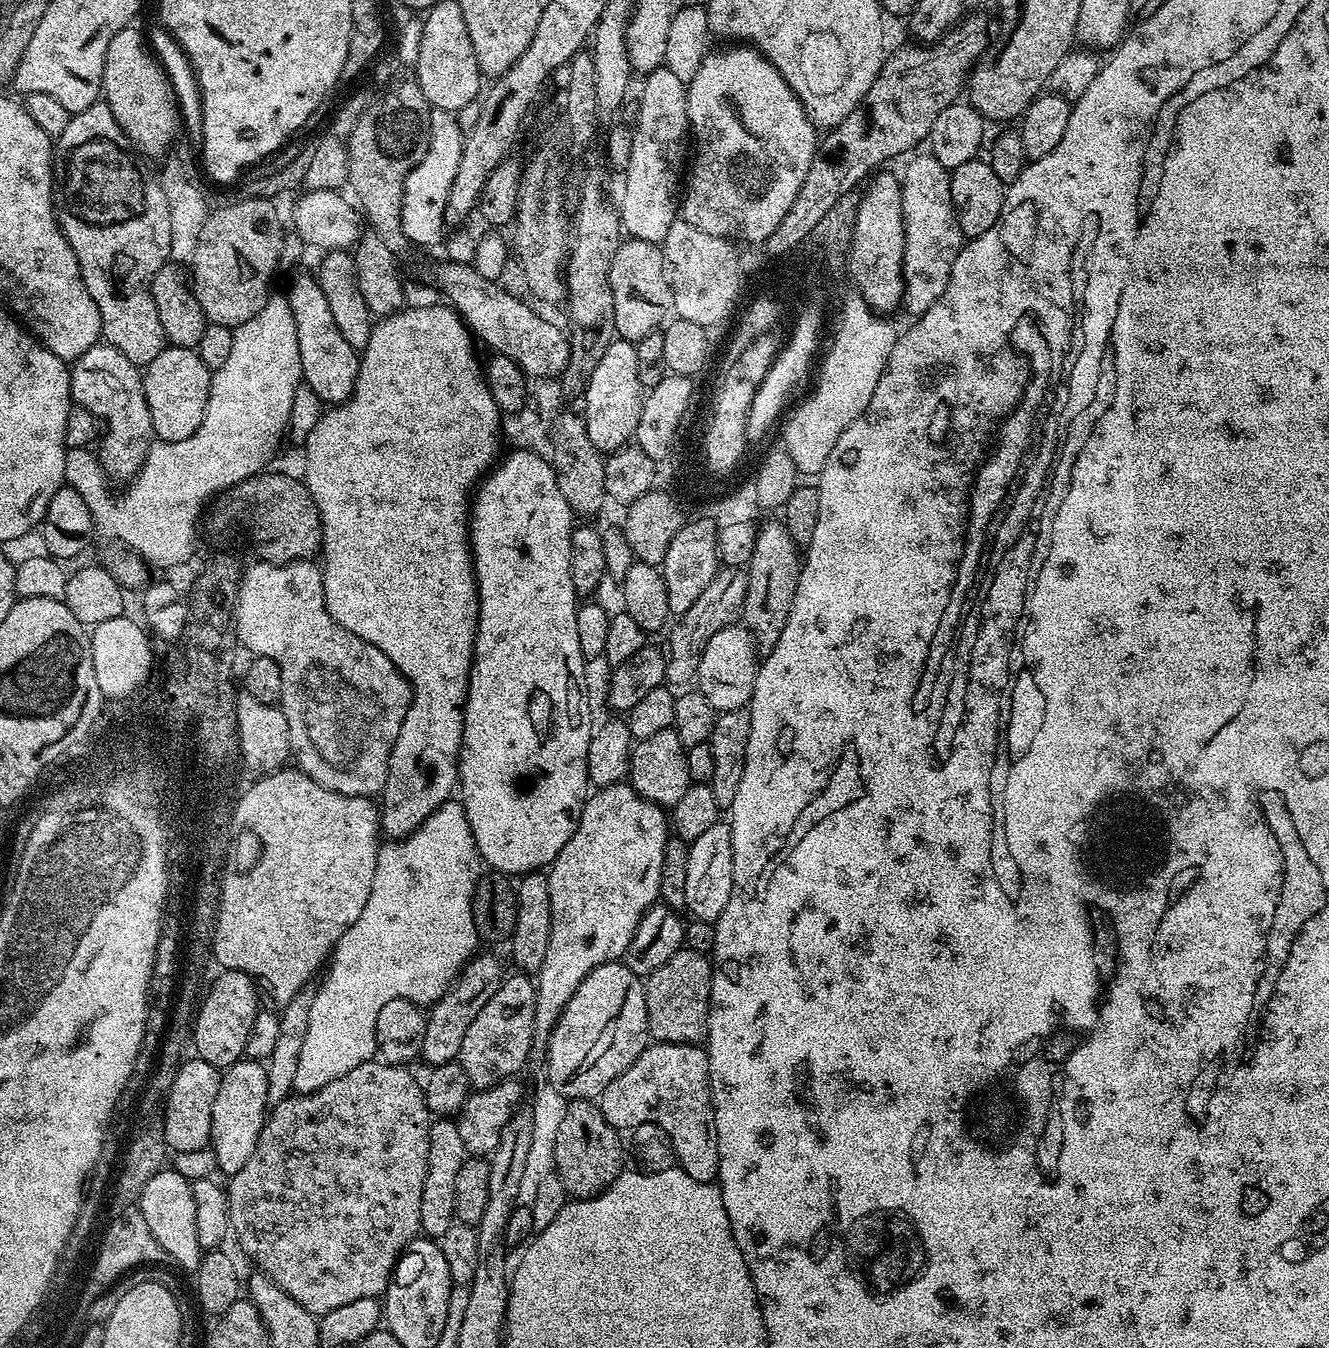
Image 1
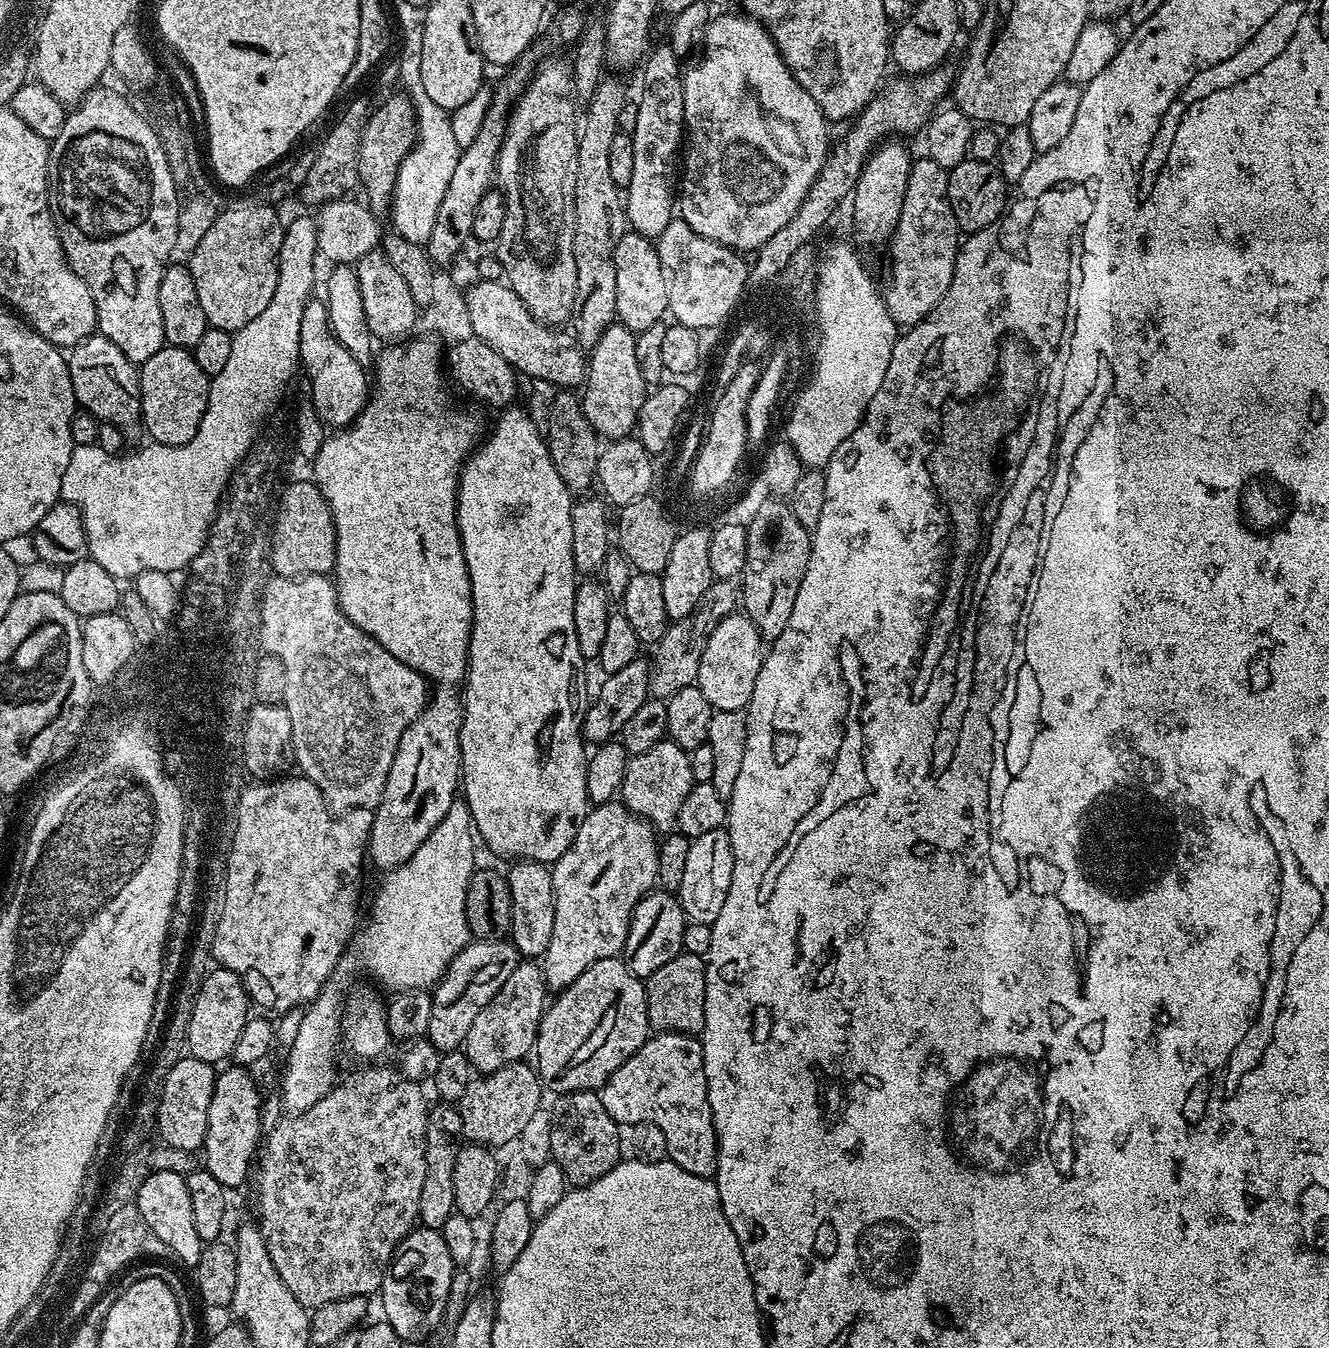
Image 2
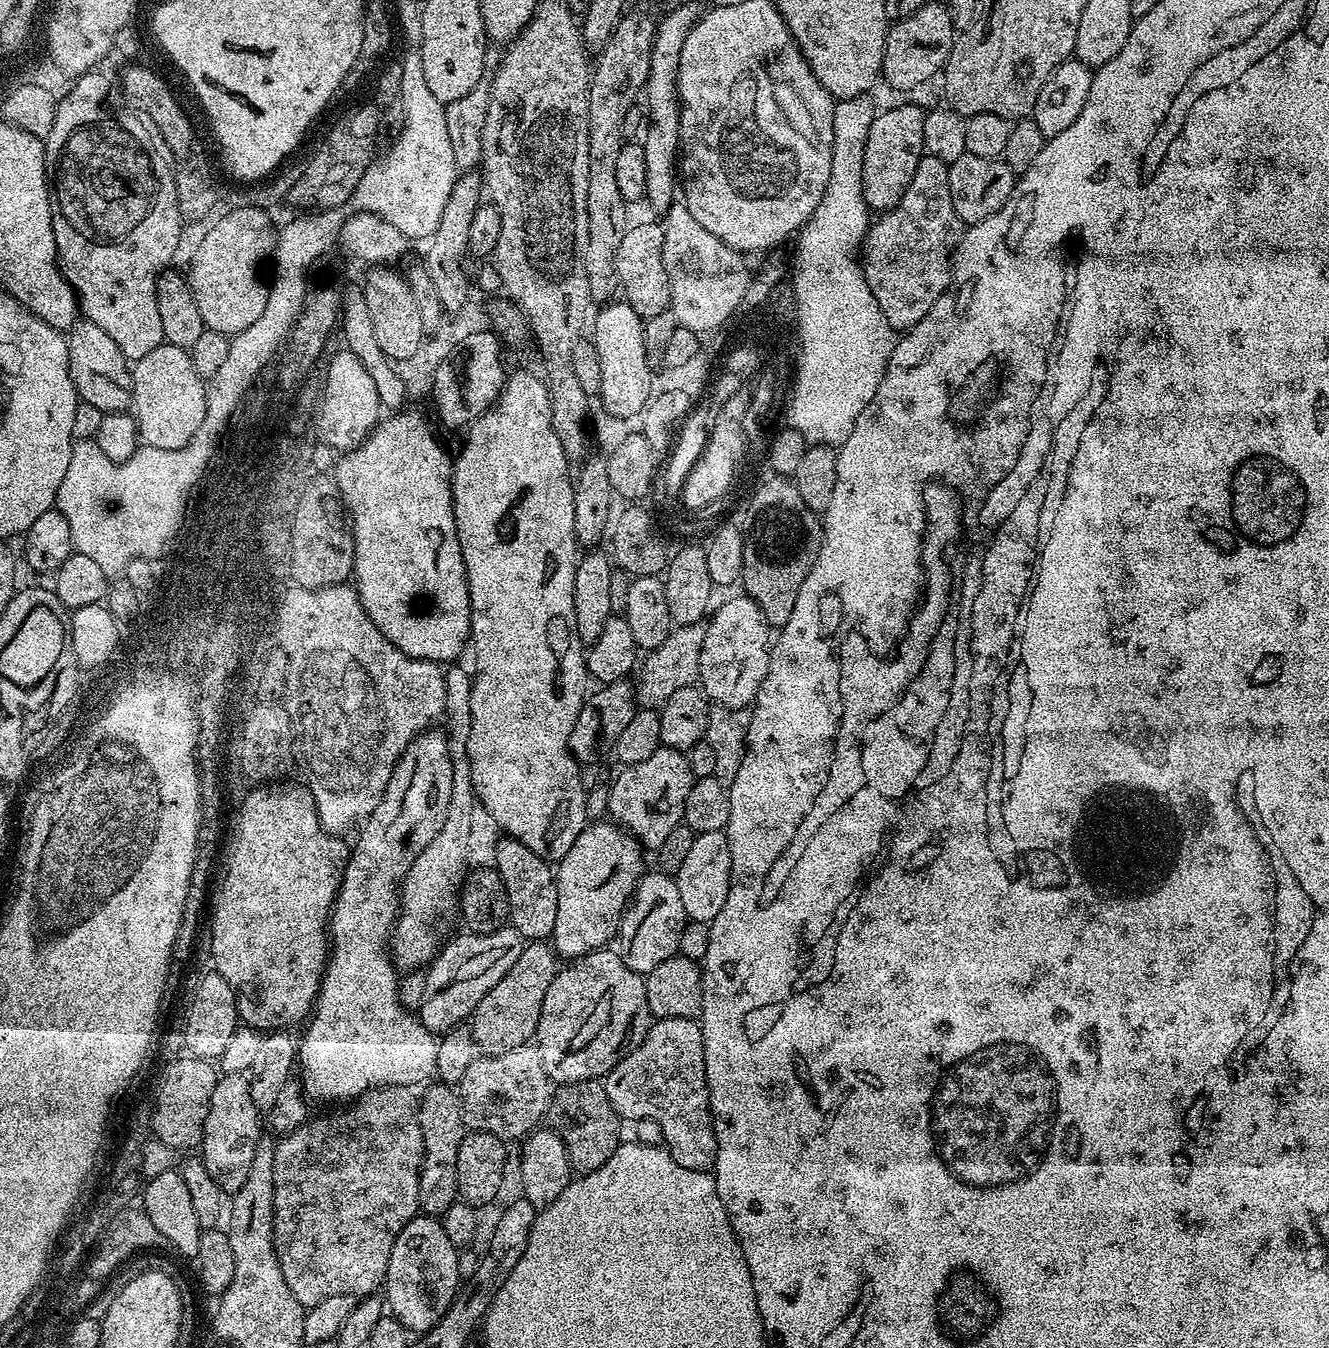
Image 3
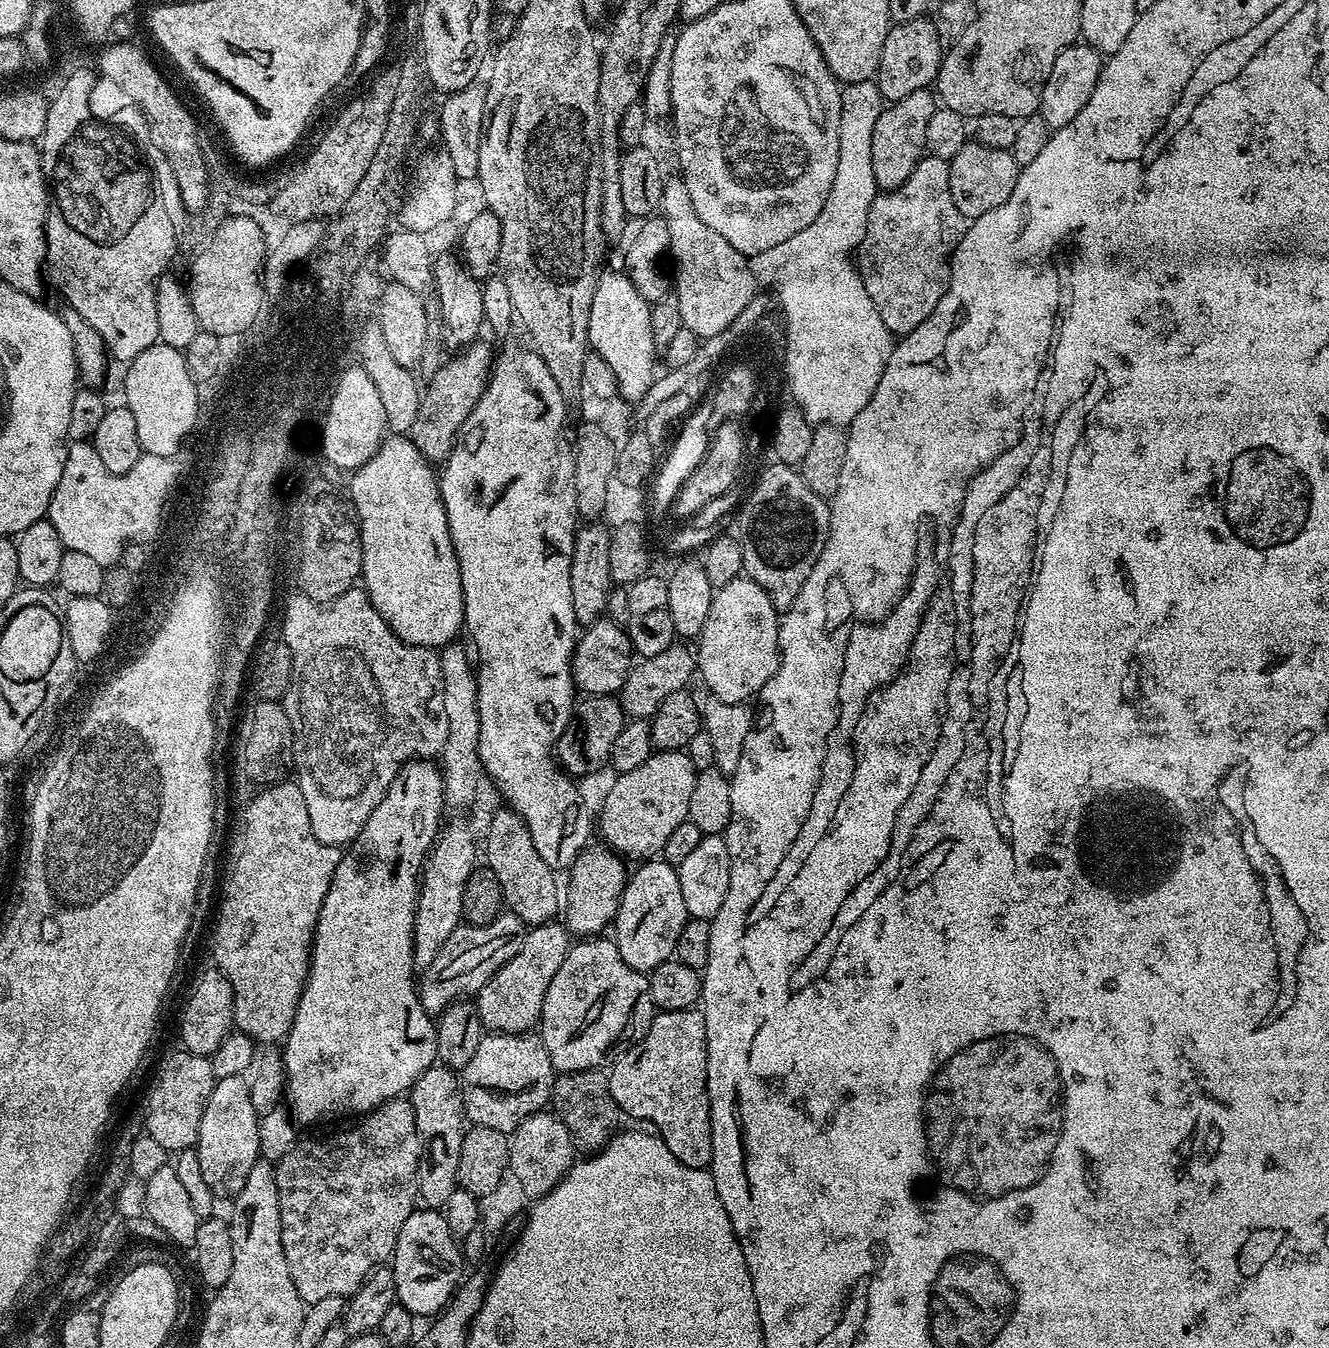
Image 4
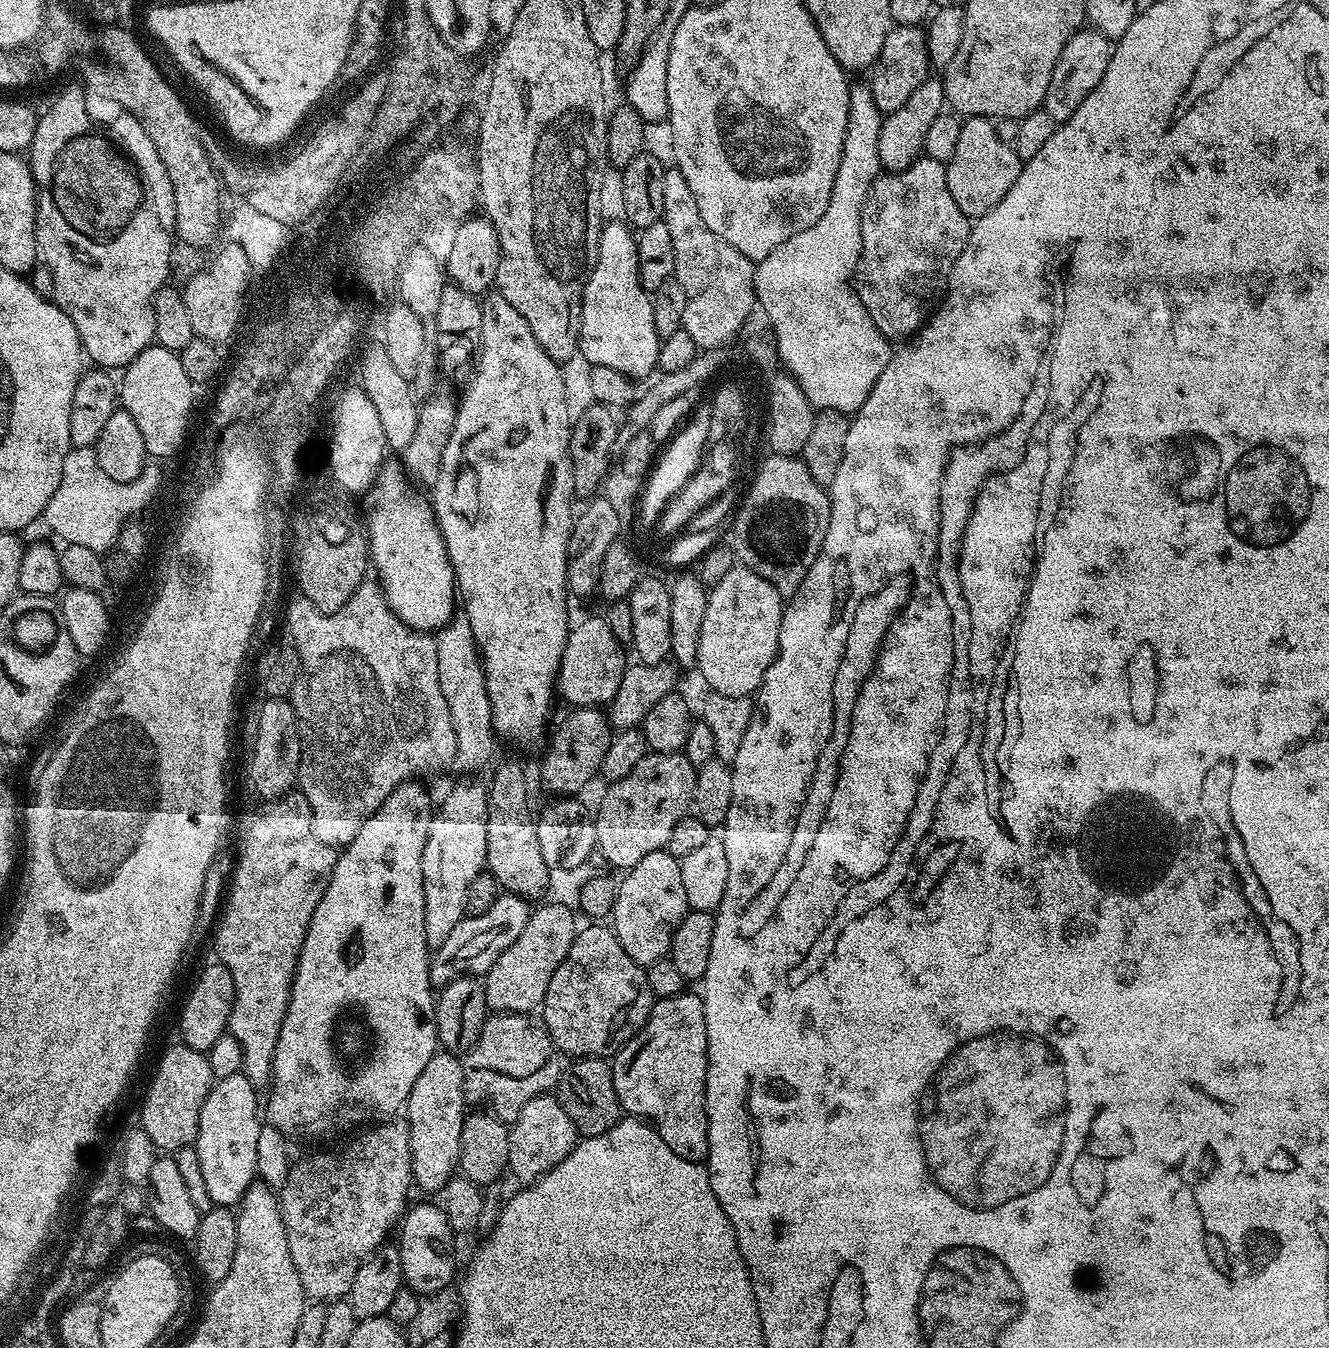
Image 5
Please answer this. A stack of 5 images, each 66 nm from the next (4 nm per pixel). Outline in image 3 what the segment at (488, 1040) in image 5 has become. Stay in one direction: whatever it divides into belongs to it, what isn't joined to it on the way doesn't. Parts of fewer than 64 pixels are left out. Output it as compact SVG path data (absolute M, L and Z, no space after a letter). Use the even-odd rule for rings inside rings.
M525 1046L501 1056L481 1055L473 1060L470 1070L462 1074L458 1095L465 1125L471 1131L494 1134L505 1142L520 1142L549 1111L554 1085L548 1079L546 1066L542 1066L540 1051Z

